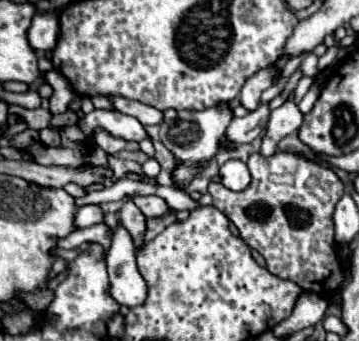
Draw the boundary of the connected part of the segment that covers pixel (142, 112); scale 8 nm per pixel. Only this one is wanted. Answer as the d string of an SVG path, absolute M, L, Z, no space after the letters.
M109 96L113 108L117 112L123 112L123 114L129 114L133 118L137 118L143 126L147 124L161 124L163 122L163 112L151 108L151 106L145 106L141 102L135 102L135 100L127 100L123 96Z

